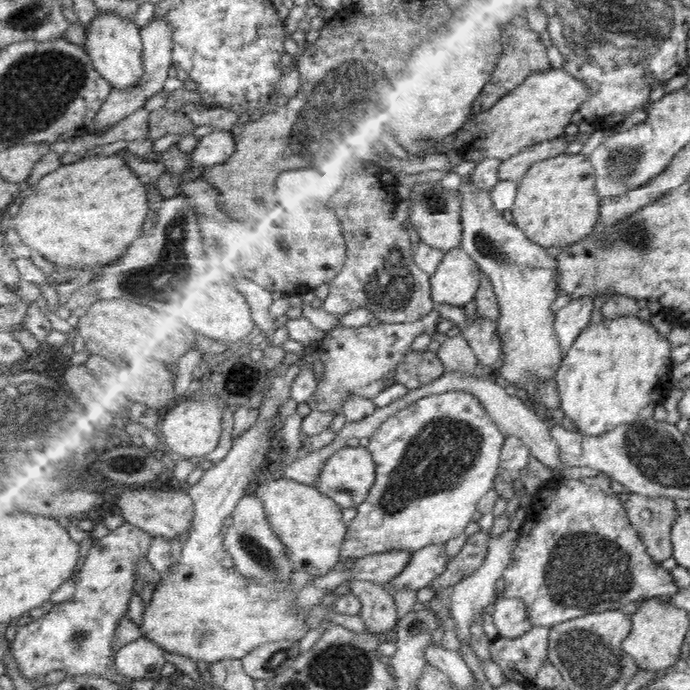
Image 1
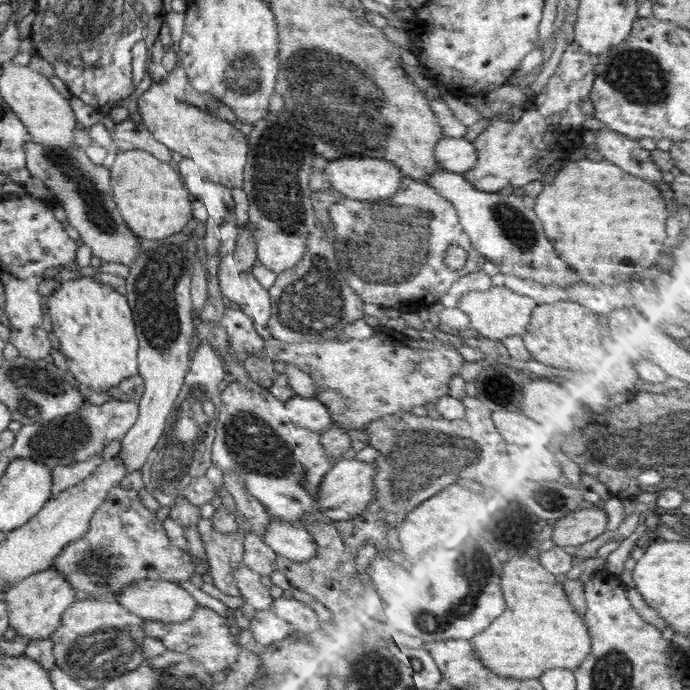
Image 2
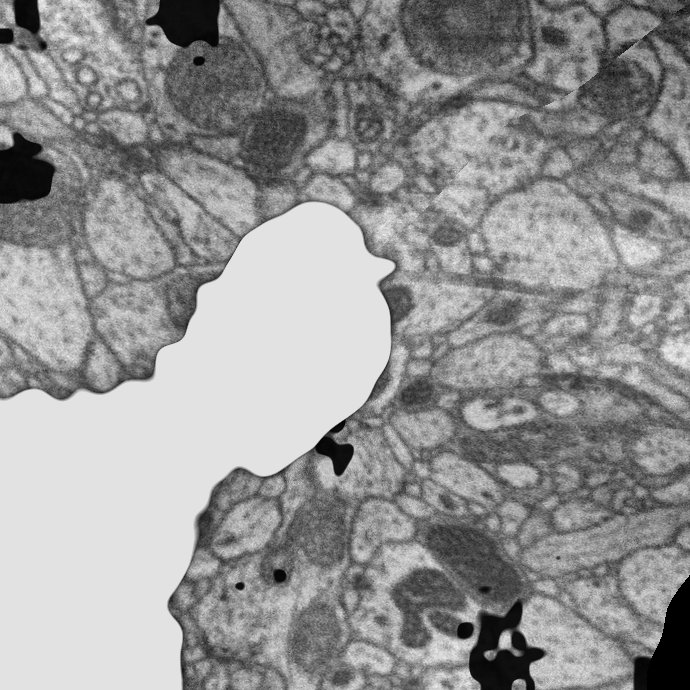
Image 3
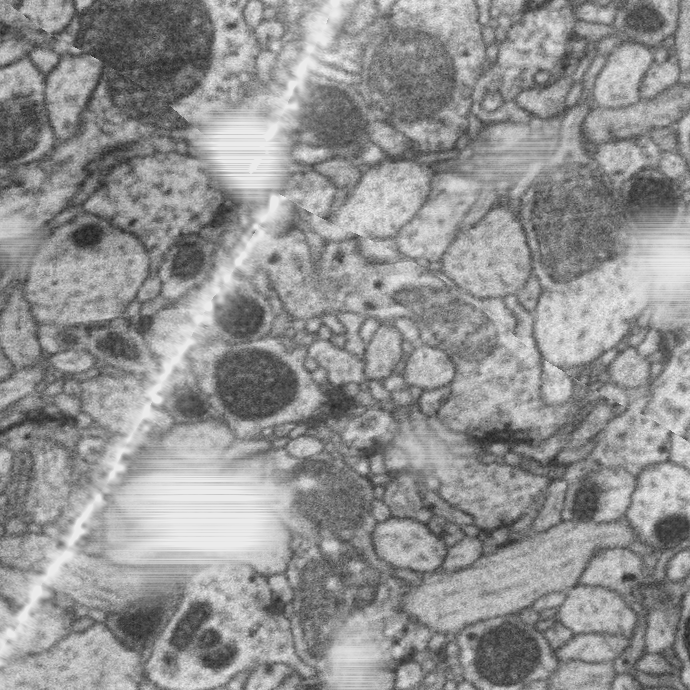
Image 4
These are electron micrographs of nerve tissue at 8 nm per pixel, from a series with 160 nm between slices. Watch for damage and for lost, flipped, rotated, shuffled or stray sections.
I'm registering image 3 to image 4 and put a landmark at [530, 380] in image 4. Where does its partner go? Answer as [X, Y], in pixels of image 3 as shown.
[128, 344]

